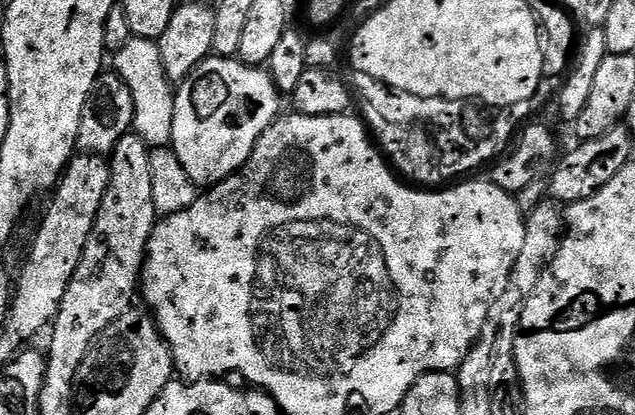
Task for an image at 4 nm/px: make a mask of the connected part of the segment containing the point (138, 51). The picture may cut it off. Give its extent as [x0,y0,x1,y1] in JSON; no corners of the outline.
[114,37,175,148]

